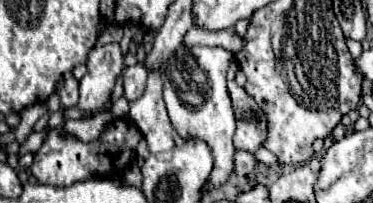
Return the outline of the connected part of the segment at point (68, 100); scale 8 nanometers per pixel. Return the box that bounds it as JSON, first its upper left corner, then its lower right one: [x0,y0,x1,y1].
[59,77,79,107]

